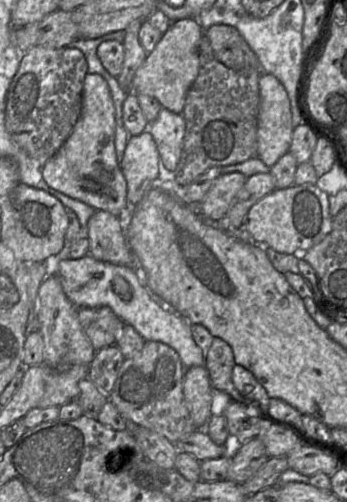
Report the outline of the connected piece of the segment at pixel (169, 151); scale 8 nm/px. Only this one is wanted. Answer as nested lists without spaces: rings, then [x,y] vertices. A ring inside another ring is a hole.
[[[162,107],[156,120],[149,124],[148,131],[156,143],[162,166],[175,172],[183,149],[184,117]]]

